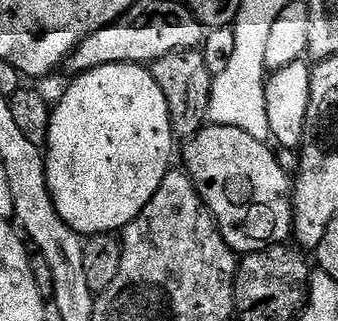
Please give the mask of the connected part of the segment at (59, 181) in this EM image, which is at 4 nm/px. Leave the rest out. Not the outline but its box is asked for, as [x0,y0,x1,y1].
[44,64,176,238]

